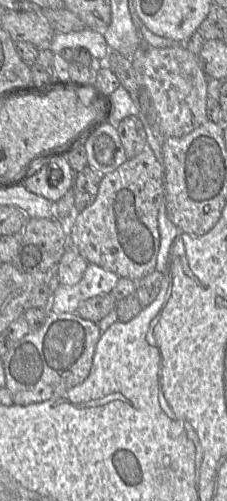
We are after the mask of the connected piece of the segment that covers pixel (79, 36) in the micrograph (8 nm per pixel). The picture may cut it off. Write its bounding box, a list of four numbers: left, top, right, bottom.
[49,28,111,65]

